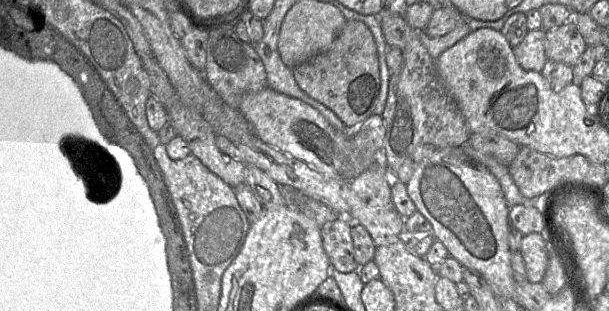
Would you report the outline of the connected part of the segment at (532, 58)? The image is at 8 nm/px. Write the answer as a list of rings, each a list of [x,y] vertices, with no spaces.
[[[528,31],[523,41],[513,48],[518,64],[526,71],[541,72],[548,61],[545,54],[546,31]]]

